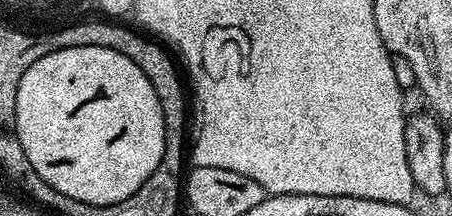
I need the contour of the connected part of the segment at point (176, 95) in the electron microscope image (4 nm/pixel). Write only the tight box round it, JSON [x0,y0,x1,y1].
[93,20,187,192]

